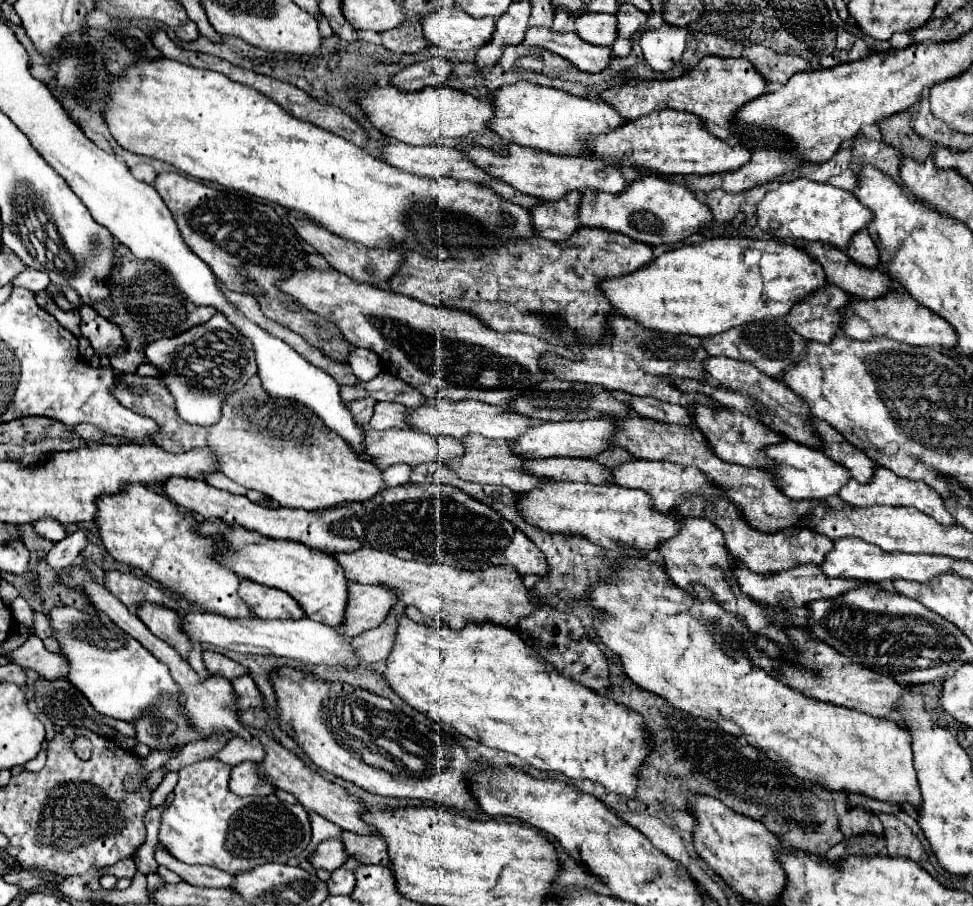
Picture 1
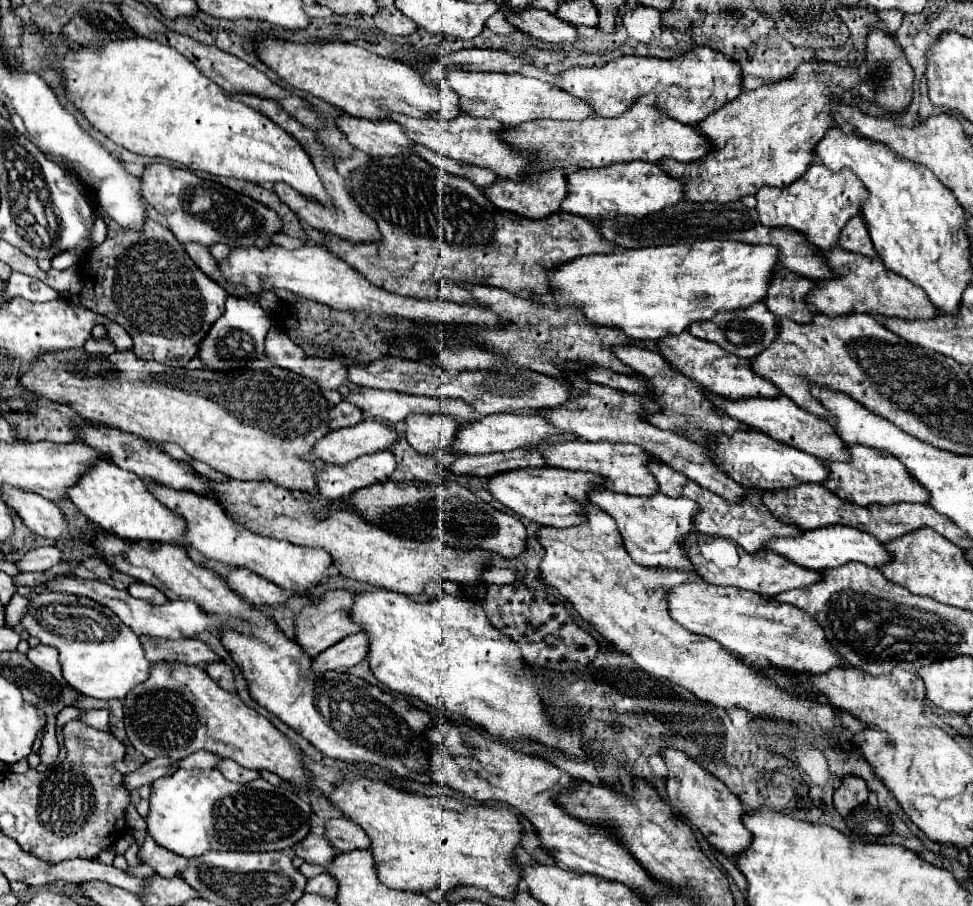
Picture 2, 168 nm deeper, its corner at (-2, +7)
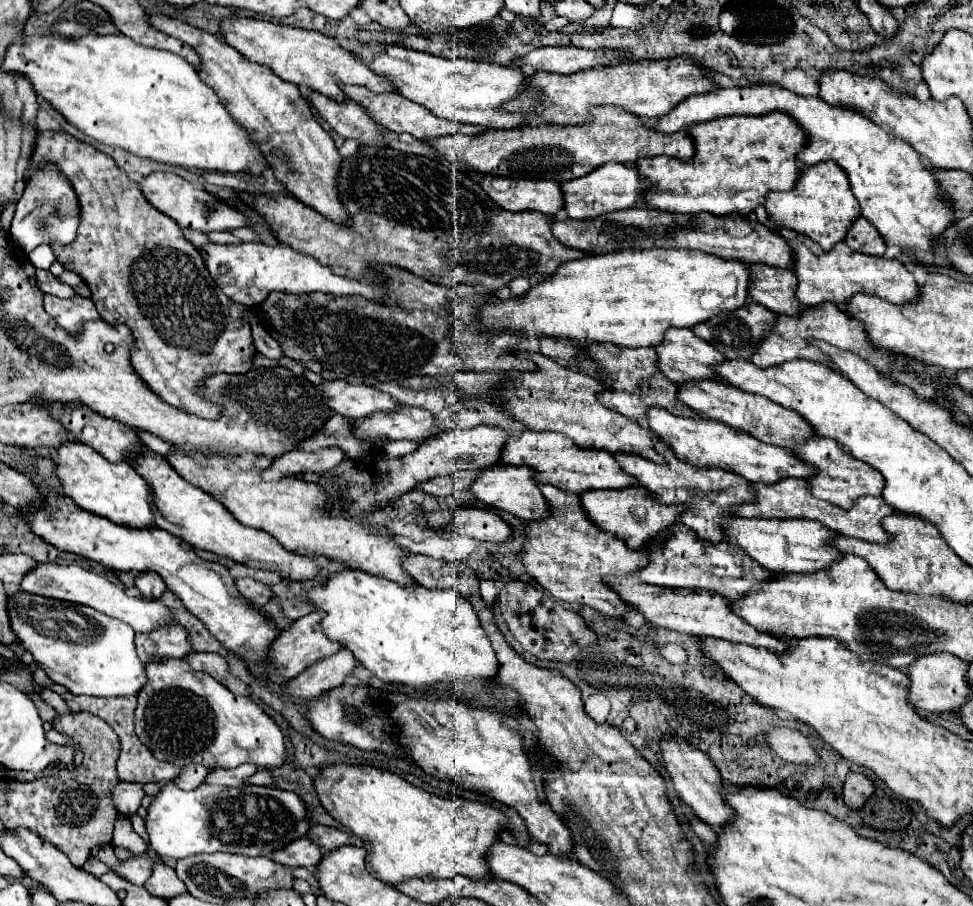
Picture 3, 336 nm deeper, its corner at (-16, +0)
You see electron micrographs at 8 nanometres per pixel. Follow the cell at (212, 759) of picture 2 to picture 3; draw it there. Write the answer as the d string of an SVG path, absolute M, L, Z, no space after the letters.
M188 765L184 769L184 773L180 777L176 777L172 783L176 783L176 787L184 789L184 791L190 791L190 789L196 789L198 785L204 783L206 779L206 769L202 765Z

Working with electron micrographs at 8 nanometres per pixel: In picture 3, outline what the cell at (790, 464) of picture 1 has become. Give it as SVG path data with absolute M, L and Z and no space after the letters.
M648 407L646 421L650 429L674 451L674 455L694 467L720 467L724 471L736 473L748 481L762 481L762 483L776 483L784 477L810 477L816 473L812 465L802 463L798 457L794 457L788 449L760 443L756 437L734 431L728 425L722 425L718 421L710 419L692 419L692 417L678 417L672 415L660 407Z

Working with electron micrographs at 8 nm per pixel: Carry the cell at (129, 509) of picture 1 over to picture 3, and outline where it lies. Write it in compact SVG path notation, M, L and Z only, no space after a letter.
M68 441L52 453L56 461L56 477L62 483L64 493L82 509L108 517L114 523L130 527L152 527L154 515L150 509L150 489L146 481L128 463L110 463L106 457L96 453L92 447Z

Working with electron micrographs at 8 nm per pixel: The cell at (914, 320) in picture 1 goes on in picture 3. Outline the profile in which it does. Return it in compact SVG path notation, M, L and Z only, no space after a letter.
M780 229L778 235L782 235L784 241L792 247L792 253L794 253L792 271L798 279L796 299L800 301L802 307L814 307L824 301L844 305L856 293L878 295L896 305L914 301L918 297L918 283L914 281L914 277L906 269L906 265L898 259L856 253L856 251L848 249L848 245L844 241L840 241L830 251L824 251L812 239L800 237L800 233L792 233L790 229Z

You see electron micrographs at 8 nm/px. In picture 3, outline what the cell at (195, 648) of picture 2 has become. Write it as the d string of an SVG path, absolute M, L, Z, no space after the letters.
M182 625L172 629L156 629L156 633L136 633L136 653L140 661L150 663L156 659L184 659L192 653L188 633Z

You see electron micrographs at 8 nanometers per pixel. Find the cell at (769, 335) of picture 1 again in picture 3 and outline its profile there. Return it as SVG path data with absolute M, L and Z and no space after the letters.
M750 301L748 305L744 305L744 309L712 315L708 321L692 327L692 331L698 337L702 337L704 341L708 341L710 345L714 345L714 349L720 351L726 359L746 359L748 361L752 357L752 353L758 349L762 335L766 331L770 331L774 325L776 325L776 315L772 311L768 311L766 307Z

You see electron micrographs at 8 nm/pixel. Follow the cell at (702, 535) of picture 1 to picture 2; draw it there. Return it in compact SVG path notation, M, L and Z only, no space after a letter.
M600 490L590 494L590 502L616 520L618 530L626 542L626 550L634 558L634 562L648 568L678 568L696 574L694 564L690 564L690 558L686 554L686 536L694 530L694 514L698 514L698 504L694 500L668 498L664 494L646 498Z

